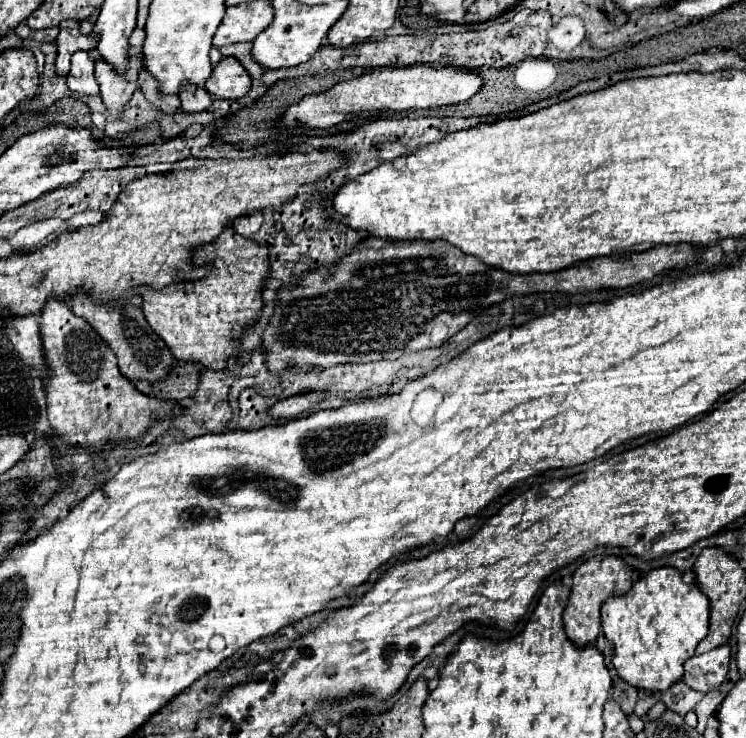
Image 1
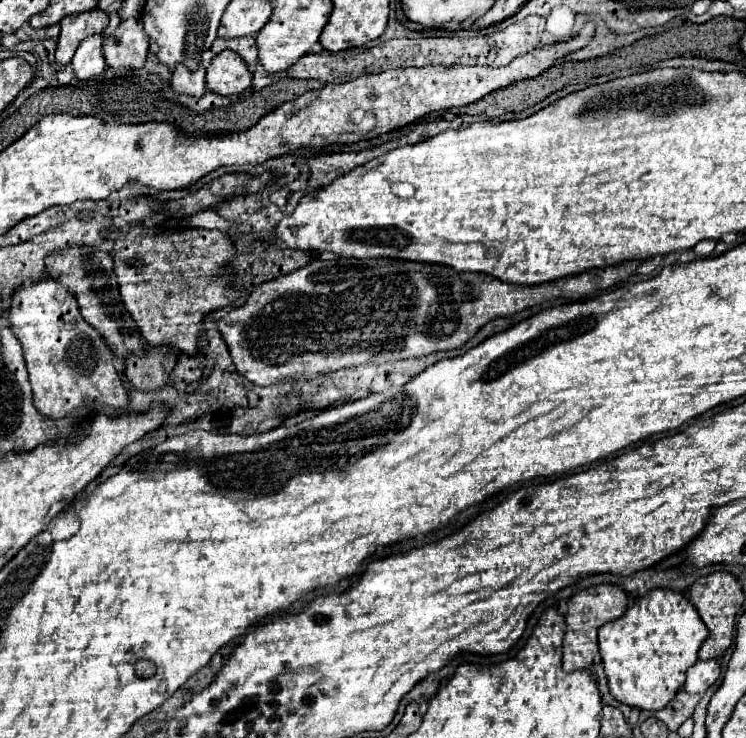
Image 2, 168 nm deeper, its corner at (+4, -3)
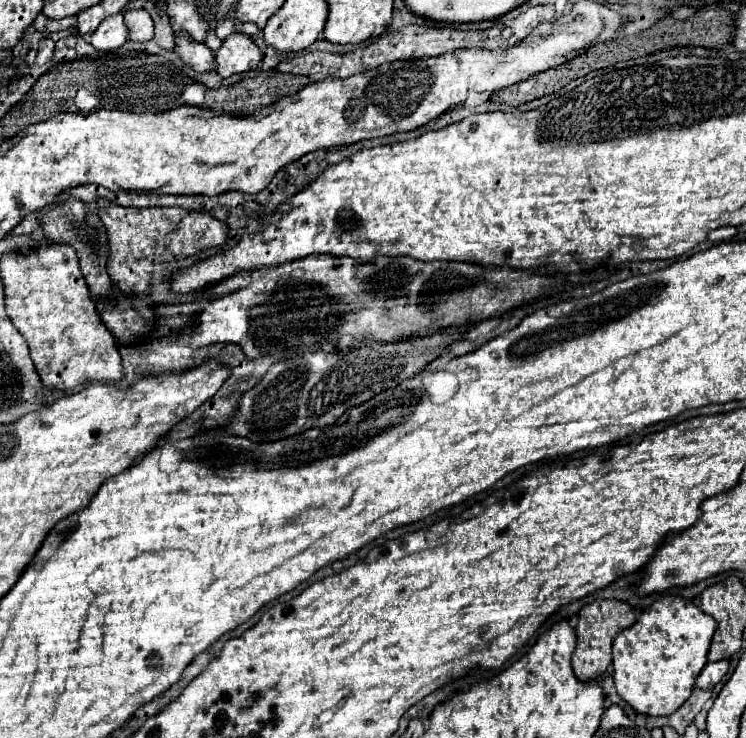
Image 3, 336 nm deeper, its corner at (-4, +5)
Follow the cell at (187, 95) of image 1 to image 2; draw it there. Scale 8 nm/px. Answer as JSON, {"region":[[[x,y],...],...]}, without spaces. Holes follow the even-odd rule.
{"region":[[[177,65],[171,79],[171,87],[175,93],[201,99],[205,95],[205,69],[199,67],[197,71],[189,71],[185,65]]]}

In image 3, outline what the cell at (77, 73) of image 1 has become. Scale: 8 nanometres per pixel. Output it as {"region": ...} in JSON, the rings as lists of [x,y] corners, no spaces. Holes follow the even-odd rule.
{"region":[[[123,13],[107,17],[91,35],[91,45],[99,51],[119,49],[125,41],[127,41],[127,25],[123,23]]]}

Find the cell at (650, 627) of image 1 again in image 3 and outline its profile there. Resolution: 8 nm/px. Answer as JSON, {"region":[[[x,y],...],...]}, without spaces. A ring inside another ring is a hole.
{"region":[[[669,595],[655,601],[631,629],[625,629],[613,641],[613,679],[619,697],[643,715],[675,713],[689,699],[695,679],[707,663],[715,629],[715,619],[689,599]]]}

